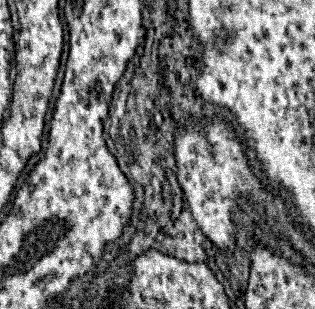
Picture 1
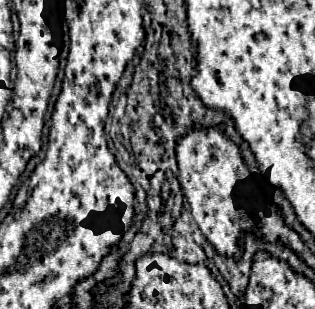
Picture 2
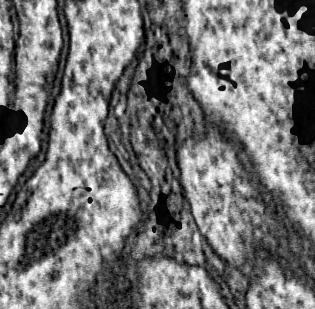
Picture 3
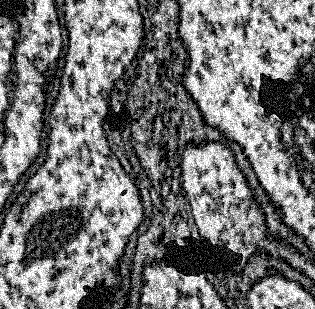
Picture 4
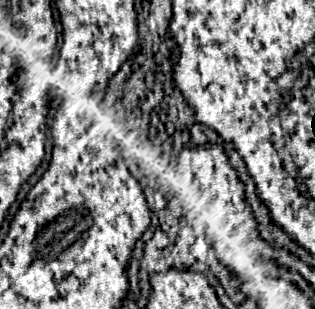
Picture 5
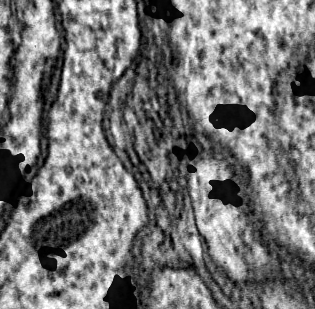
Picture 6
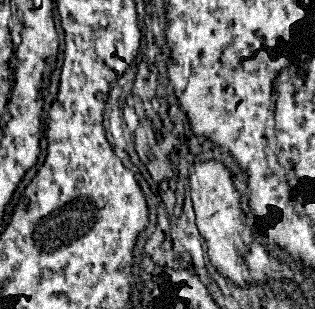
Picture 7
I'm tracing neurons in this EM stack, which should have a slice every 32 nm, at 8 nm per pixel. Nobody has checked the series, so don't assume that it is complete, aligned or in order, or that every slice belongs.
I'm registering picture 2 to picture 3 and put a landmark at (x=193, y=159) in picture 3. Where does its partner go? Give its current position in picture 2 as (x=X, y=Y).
(x=193, y=159)

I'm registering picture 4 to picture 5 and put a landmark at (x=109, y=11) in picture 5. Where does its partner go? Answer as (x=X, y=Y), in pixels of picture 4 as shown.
(x=113, y=15)

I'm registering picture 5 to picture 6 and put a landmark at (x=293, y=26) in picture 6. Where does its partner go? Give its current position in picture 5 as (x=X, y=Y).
(x=289, y=22)

